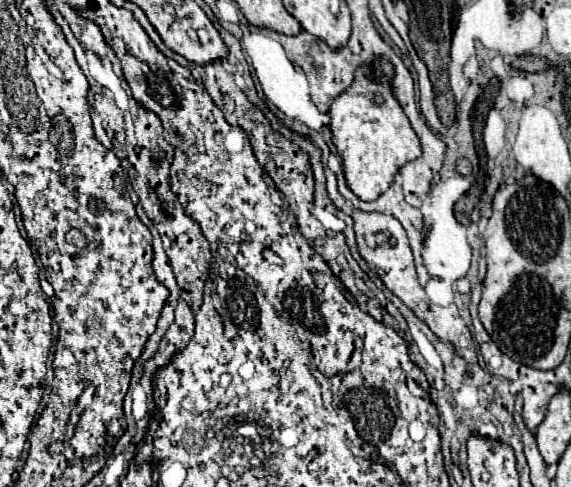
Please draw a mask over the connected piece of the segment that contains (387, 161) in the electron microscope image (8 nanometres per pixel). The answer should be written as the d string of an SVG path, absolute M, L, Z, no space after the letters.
M386 57L374 59L372 65L362 65L354 71L352 85L332 101L328 111L332 139L344 159L348 187L362 201L380 197L392 185L400 165L422 153L420 139L392 93L392 79L394 65Z

